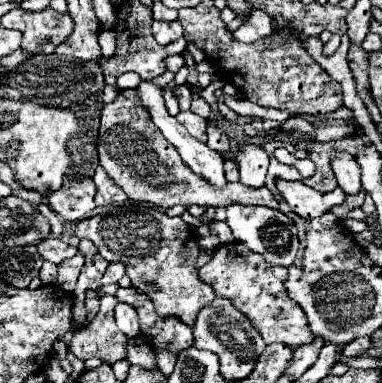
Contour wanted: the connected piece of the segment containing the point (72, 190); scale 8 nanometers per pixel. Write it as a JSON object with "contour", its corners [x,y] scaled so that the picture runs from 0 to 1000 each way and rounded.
{"contour":[[[241,462],[215,467],[173,467],[173,478],[152,499],[131,499],[120,509],[126,535],[141,556],[152,556],[173,577],[215,577],[241,561],[251,530],[251,483]]]}

